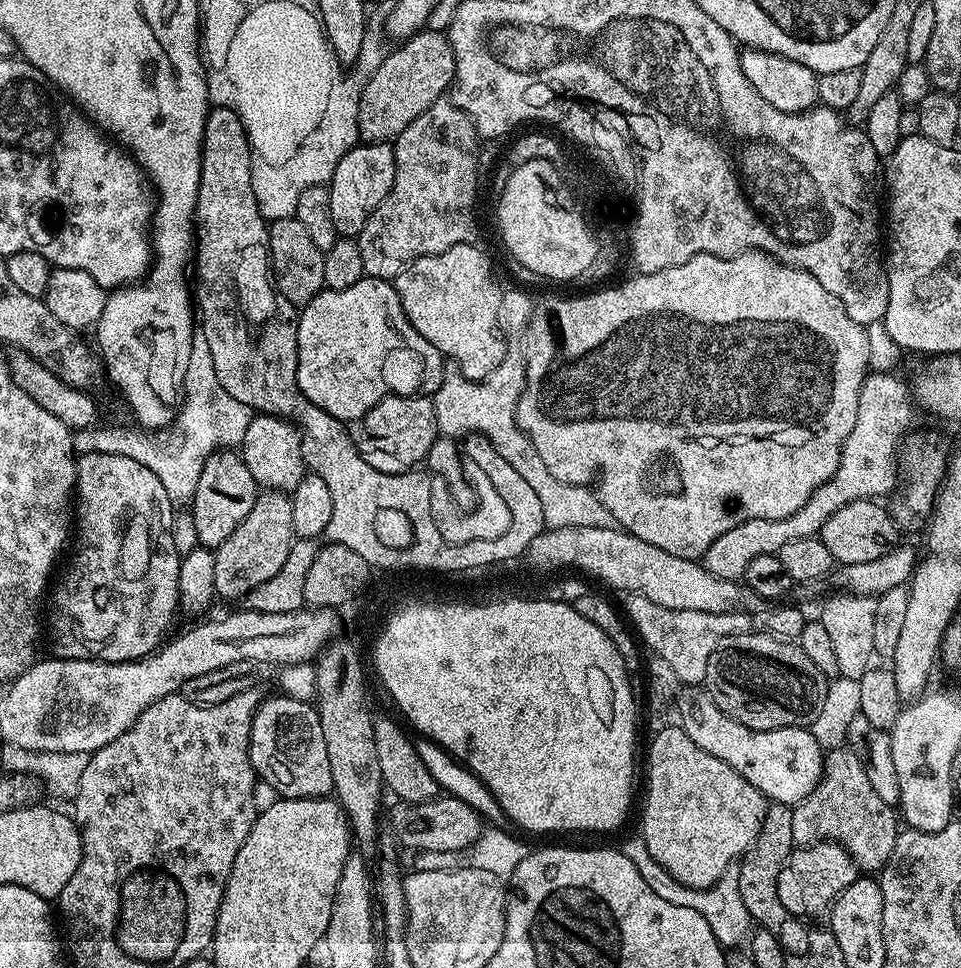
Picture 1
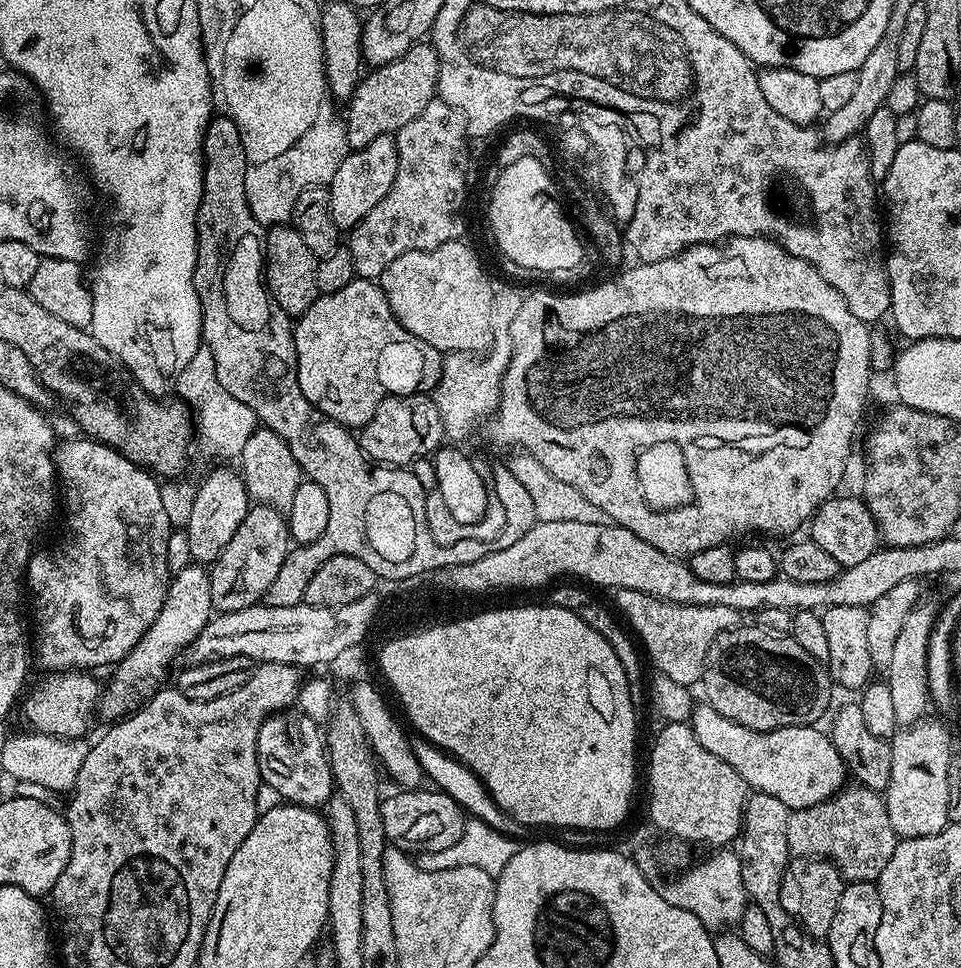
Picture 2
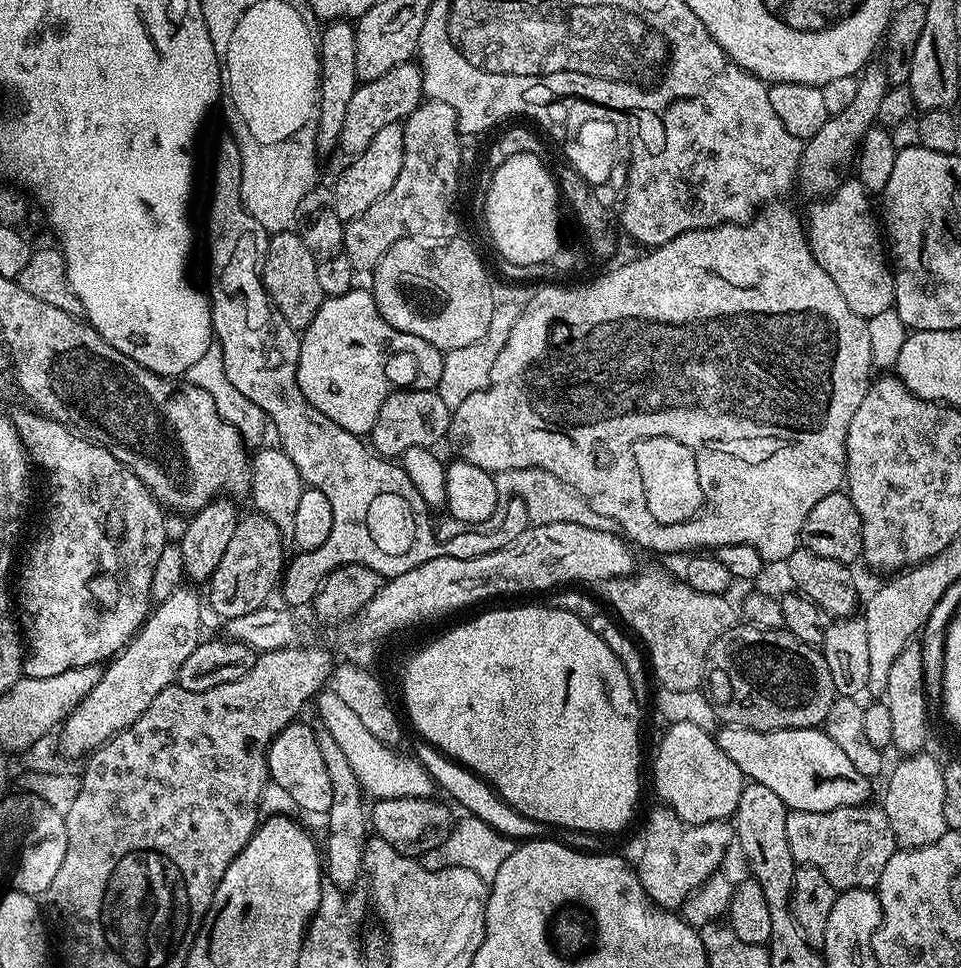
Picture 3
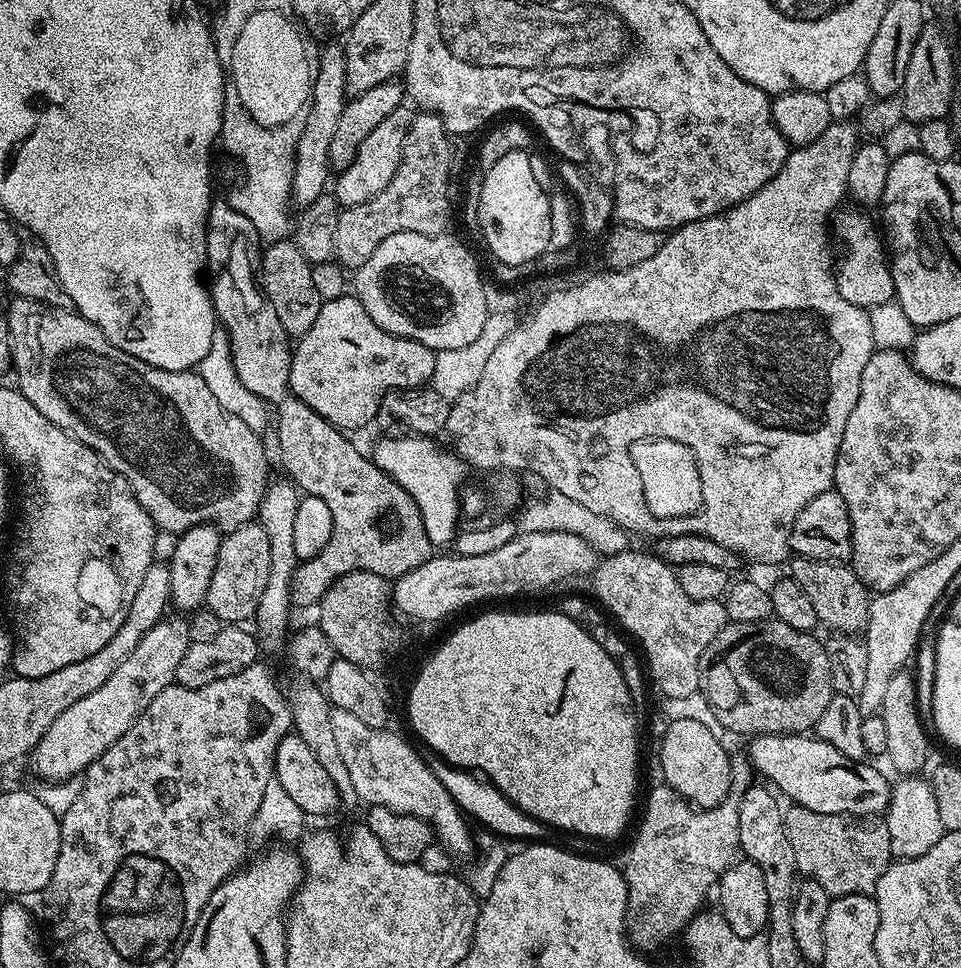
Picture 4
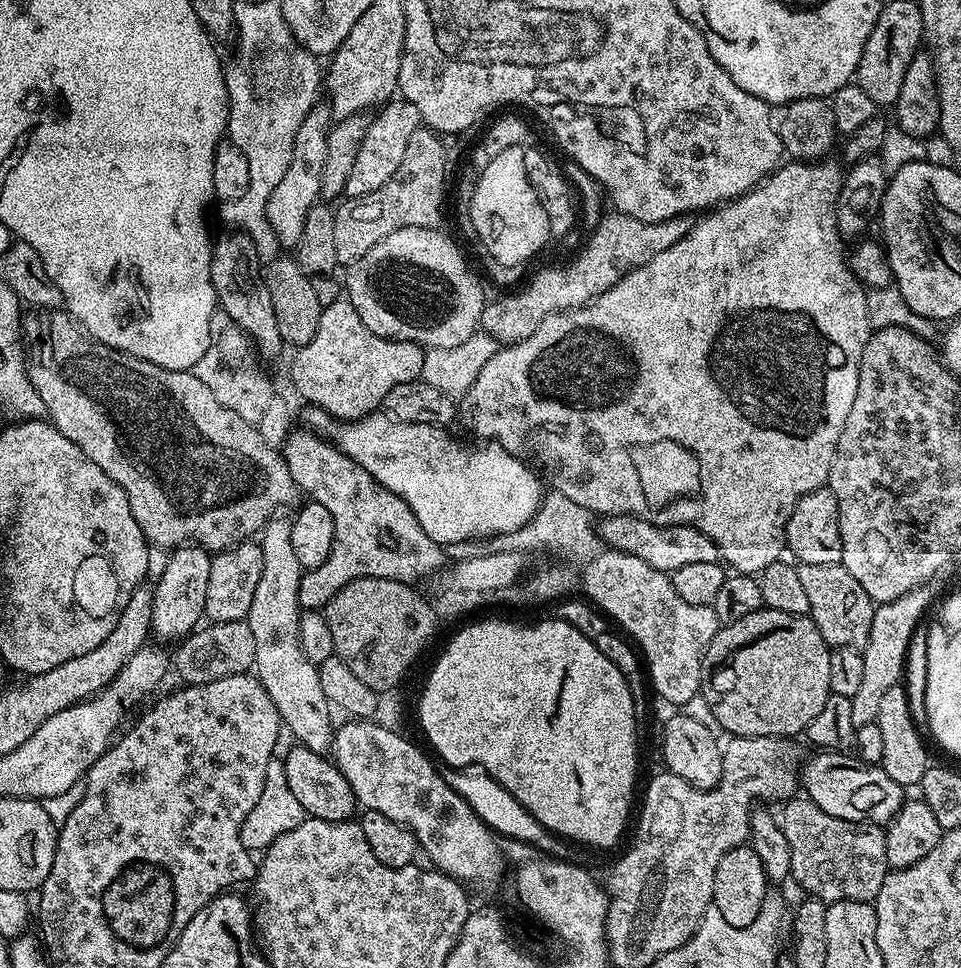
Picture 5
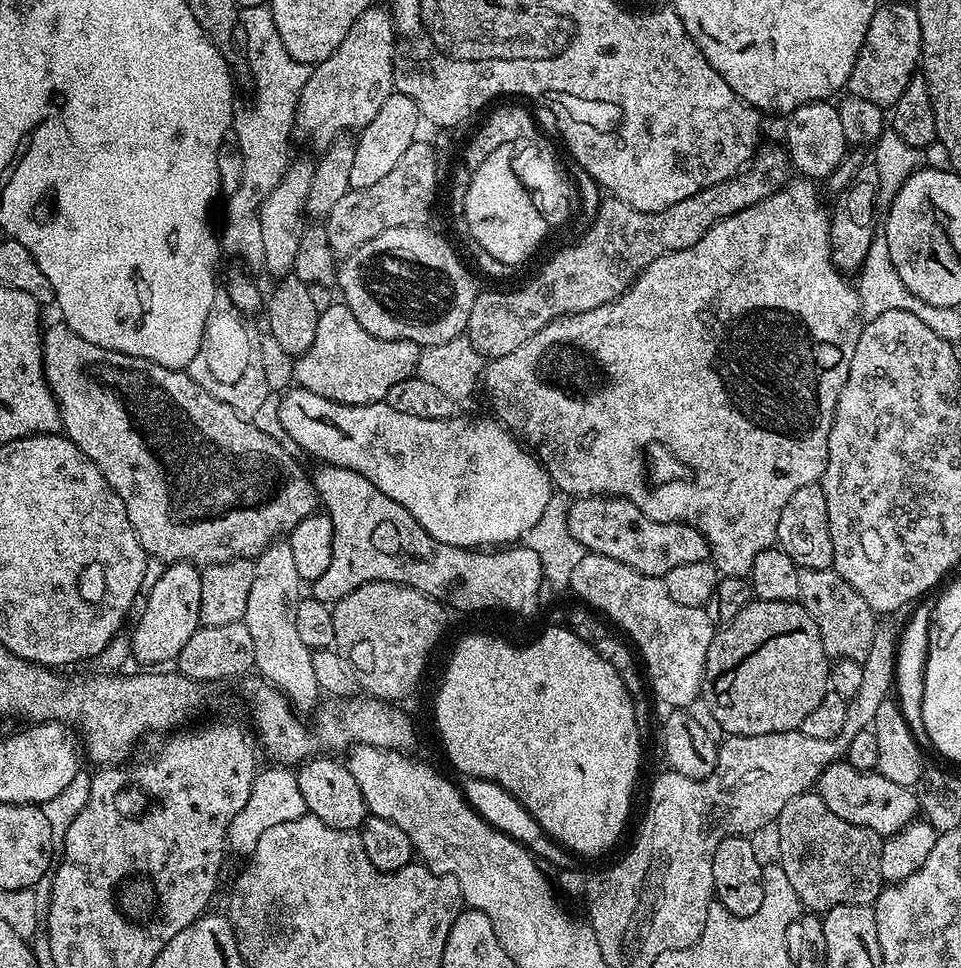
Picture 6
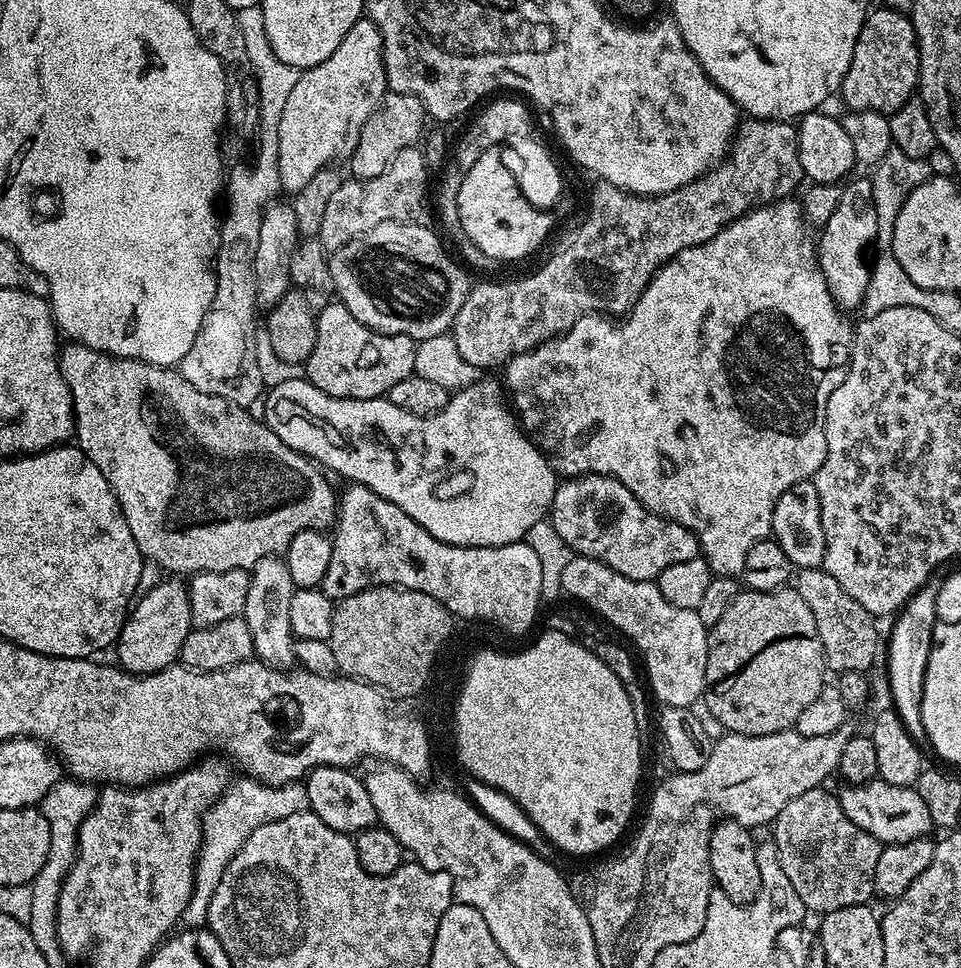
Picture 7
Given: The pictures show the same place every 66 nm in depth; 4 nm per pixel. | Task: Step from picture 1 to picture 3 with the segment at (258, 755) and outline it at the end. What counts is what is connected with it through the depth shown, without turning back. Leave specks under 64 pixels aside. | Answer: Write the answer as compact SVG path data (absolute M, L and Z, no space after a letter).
M293 722L283 728L268 748L268 775L271 783L282 786L294 798L297 809L304 812L327 814L330 810L330 774L326 774L326 762L322 762L322 750L318 750L316 731L312 726Z

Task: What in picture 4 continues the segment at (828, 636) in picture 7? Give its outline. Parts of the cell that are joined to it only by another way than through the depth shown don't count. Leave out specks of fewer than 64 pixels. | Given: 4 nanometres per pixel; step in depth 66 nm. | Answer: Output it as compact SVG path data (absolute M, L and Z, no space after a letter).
M796 556L791 564L791 579L796 580L798 586L802 586L806 598L810 598L816 619L823 627L825 624L826 627L833 628L831 631L836 634L863 633L868 625L868 615L872 605L870 592L847 563Z

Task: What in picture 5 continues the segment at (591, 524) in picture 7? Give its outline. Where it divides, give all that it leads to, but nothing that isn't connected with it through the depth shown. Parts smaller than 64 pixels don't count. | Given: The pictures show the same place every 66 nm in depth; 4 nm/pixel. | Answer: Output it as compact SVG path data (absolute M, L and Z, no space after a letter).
M605 516L599 521L598 531L601 541L609 549L625 552L634 558L642 558L646 566L654 566L654 570L662 570L669 574L674 570L682 570L682 566L691 566L691 564L721 563L718 546L714 546L714 542L694 526L651 524L641 516Z

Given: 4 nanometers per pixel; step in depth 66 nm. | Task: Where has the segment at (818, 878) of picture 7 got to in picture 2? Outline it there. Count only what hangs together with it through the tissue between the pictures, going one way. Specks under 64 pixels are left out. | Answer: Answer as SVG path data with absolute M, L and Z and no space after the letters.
M859 786L845 787L821 804L789 811L786 838L793 857L815 856L831 860L848 882L879 881L898 843L894 826L890 826L890 814L883 795Z

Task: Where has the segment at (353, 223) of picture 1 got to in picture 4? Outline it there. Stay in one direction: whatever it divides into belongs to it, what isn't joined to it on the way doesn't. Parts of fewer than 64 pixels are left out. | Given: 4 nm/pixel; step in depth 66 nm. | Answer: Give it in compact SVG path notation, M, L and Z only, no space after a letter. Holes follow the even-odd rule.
M401 106L389 114L378 127L371 132L362 142L358 154L354 154L354 162L350 162L348 168L339 173L340 176L334 180L334 195L341 209L362 206L362 202L370 202L386 186L390 186L390 178L398 174L398 166L402 162L402 150L406 142L406 134L410 134L410 126L414 112L411 107ZM409 108L409 109L408 109ZM336 184L336 188L335 188Z

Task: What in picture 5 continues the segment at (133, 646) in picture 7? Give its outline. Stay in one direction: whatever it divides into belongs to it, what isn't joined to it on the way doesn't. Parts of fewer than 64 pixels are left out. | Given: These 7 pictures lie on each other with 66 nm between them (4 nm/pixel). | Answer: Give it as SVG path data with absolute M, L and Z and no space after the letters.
M181 546L171 553L166 562L162 578L155 581L152 591L152 629L151 635L160 640L179 642L189 632L196 631L205 619L206 589L210 579L212 556L207 548Z

